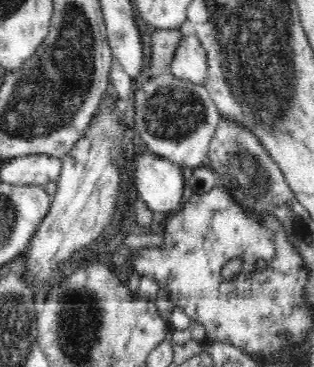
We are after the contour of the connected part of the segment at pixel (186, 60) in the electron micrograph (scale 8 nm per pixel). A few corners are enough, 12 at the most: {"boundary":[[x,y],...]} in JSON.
{"boundary":[[187,25],[170,63],[171,74],[202,84],[207,53]]}

